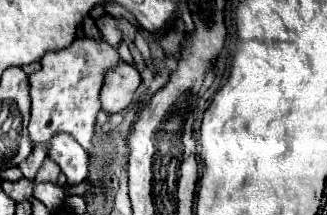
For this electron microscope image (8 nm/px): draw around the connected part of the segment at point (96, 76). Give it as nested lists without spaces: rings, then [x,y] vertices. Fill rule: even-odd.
[[[88,38],[74,40],[68,48],[58,52],[46,52],[40,60],[40,72],[30,76],[30,98],[32,98],[32,118],[30,118],[30,136],[36,144],[28,160],[20,164],[24,178],[32,180],[40,164],[48,156],[48,142],[60,134],[70,134],[86,152],[94,150],[96,144],[96,116],[100,112],[100,90],[104,86],[104,76],[108,70],[114,70],[120,64],[120,56],[108,44],[94,42]]]

